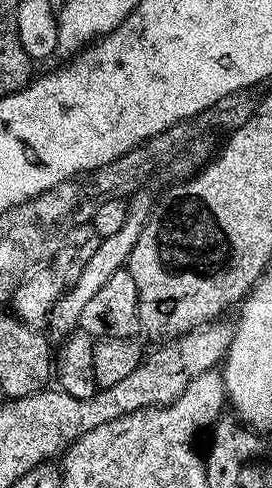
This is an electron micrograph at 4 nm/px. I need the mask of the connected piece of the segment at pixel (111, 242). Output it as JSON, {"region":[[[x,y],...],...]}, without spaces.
{"region":[[[139,191],[126,201],[124,227],[120,227],[120,231],[116,231],[116,235],[101,238],[96,251],[92,251],[92,259],[88,259],[84,271],[80,271],[78,278],[65,291],[59,292],[56,303],[46,320],[46,329],[51,342],[61,342],[75,332],[80,326],[80,315],[84,315],[84,307],[92,299],[92,295],[96,295],[96,291],[100,291],[100,287],[104,287],[104,283],[108,283],[109,276],[114,275],[120,269],[127,268],[132,255],[132,247],[136,247],[136,239],[140,239],[140,231],[144,231],[150,213],[156,204],[155,194],[146,192]]]}

